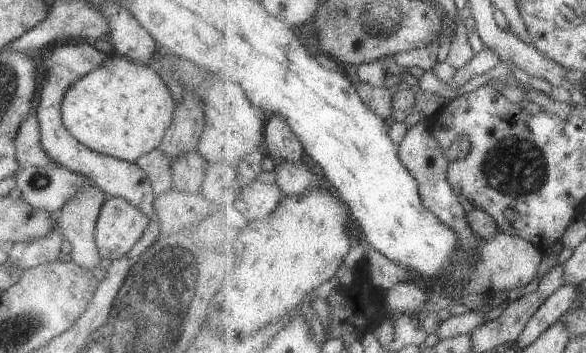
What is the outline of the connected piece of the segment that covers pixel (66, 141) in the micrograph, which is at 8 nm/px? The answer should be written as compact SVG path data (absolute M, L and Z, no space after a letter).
M66 41L44 49L41 57L44 83L40 87L40 97L38 97L35 115L39 127L38 137L40 138L41 148L49 156L52 163L83 175L94 183L98 189L101 189L106 196L121 197L128 204L138 208L148 218L146 229L142 232L140 239L124 255L129 260L134 259L136 255L142 253L142 249L146 249L158 237L159 223L153 210L152 199L154 195L151 183L145 173L134 162L99 154L76 141L66 131L60 117L60 104L66 88L69 88L79 77L85 76L86 73L91 72L98 64L101 64L106 55L88 45L87 42L73 43Z

